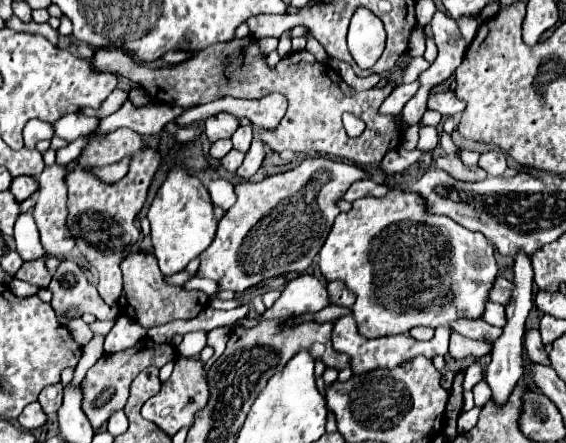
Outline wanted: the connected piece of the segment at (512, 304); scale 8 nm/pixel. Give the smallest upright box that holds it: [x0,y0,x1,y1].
[486,250,534,406]

